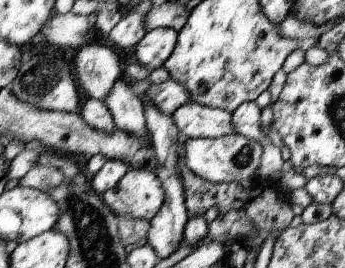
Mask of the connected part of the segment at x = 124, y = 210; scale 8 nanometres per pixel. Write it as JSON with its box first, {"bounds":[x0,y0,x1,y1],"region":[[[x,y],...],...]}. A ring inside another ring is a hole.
{"bounds":[100,169,165,221],"region":[[[130,169],[114,187],[100,195],[116,215],[150,221],[165,200],[160,178],[145,169]]]}

